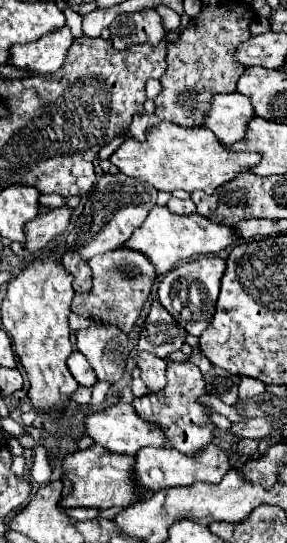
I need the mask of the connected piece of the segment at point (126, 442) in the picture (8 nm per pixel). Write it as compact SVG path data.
M114 404L114 406L108 406L106 410L90 412L84 420L84 428L86 428L86 436L92 438L94 444L104 446L106 450L112 450L118 454L134 456L144 446L166 446L166 442L162 442L162 432L156 426L142 422L142 418L134 414L134 408L130 404Z

